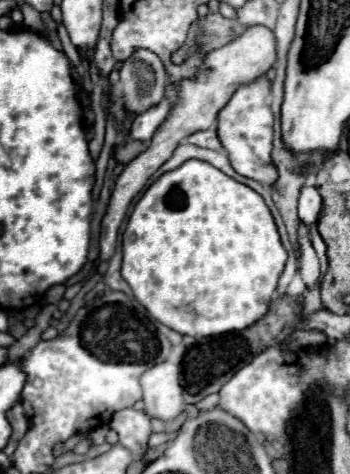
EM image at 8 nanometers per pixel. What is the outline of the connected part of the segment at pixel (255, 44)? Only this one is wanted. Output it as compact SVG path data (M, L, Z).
M254 26L254 28L246 28L246 32L240 38L236 38L236 40L228 42L226 46L206 54L204 62L198 68L198 72L194 74L194 78L184 78L180 82L178 102L170 110L168 118L152 136L152 140L148 142L148 148L144 152L140 152L132 162L128 162L116 180L116 186L112 190L112 196L110 196L110 202L106 208L106 214L104 214L102 224L100 224L100 260L102 262L112 258L114 248L116 248L118 228L126 216L126 210L128 210L132 198L144 188L146 180L172 156L174 148L182 140L186 140L194 132L212 128L222 104L226 104L226 100L230 100L230 96L234 94L234 88L238 88L238 84L246 84L246 82L266 74L274 62L276 62L274 34L264 26Z

